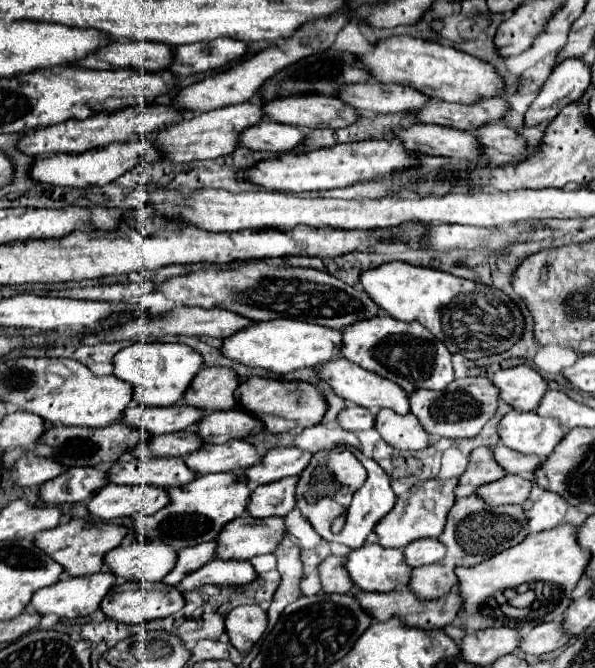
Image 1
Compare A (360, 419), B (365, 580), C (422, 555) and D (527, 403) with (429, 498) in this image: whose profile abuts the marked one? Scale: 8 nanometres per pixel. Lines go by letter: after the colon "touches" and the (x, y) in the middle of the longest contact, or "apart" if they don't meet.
A: apart
B: touches (389, 547)
C: touches (418, 539)
D: apart

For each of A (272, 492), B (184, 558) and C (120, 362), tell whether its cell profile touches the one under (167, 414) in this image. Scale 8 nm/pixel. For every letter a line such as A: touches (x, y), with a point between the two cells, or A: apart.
A: apart
B: apart
C: touches (159, 406)

